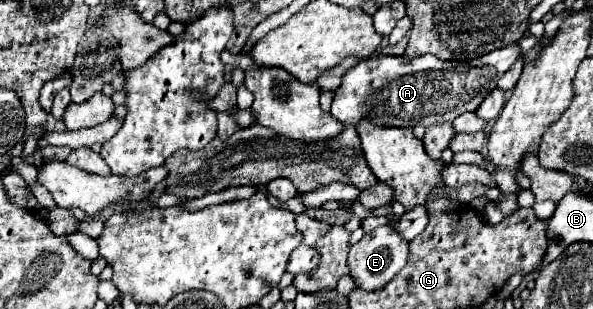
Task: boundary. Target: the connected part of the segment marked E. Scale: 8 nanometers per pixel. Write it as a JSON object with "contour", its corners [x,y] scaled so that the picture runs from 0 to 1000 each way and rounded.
{"contour":[[[659,728],[636,735],[632,748],[612,761],[612,773],[602,793],[595,793],[589,812],[592,896],[616,942],[632,942],[639,929],[649,929],[683,864],[683,851],[686,851],[686,780]]]}

